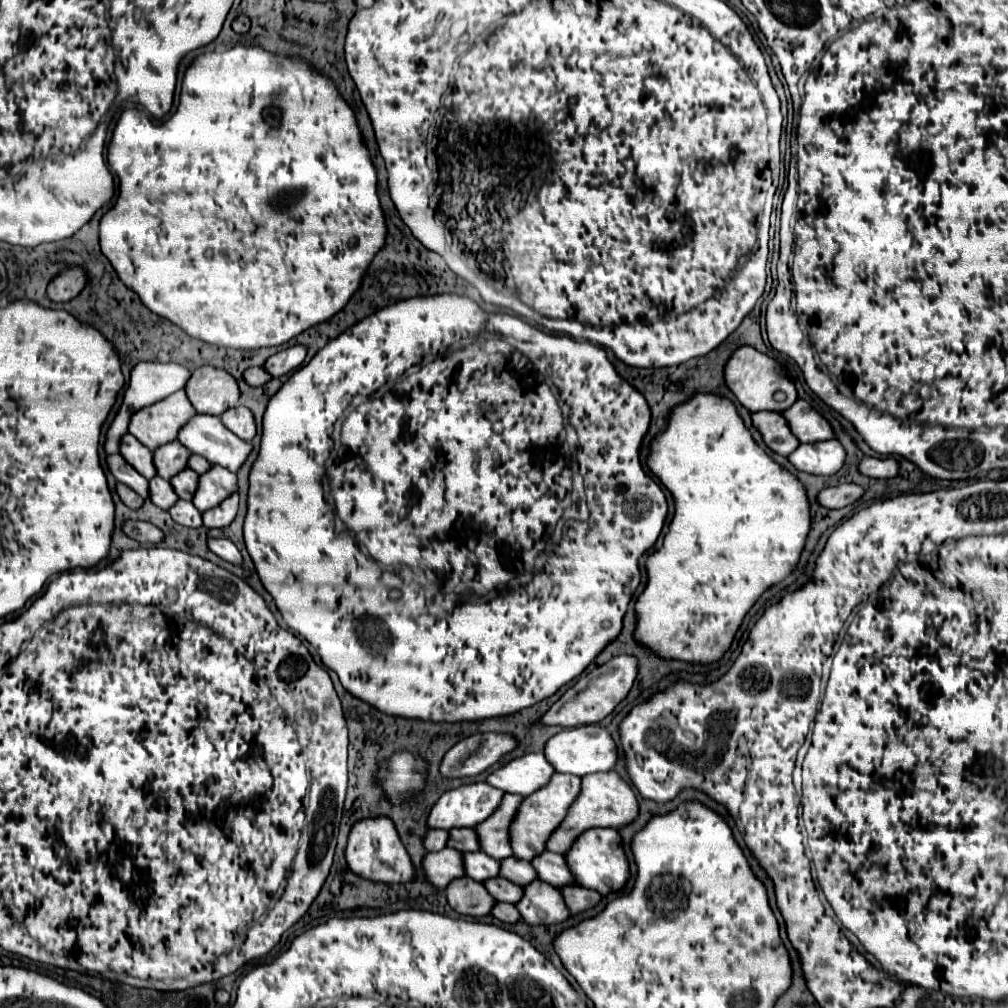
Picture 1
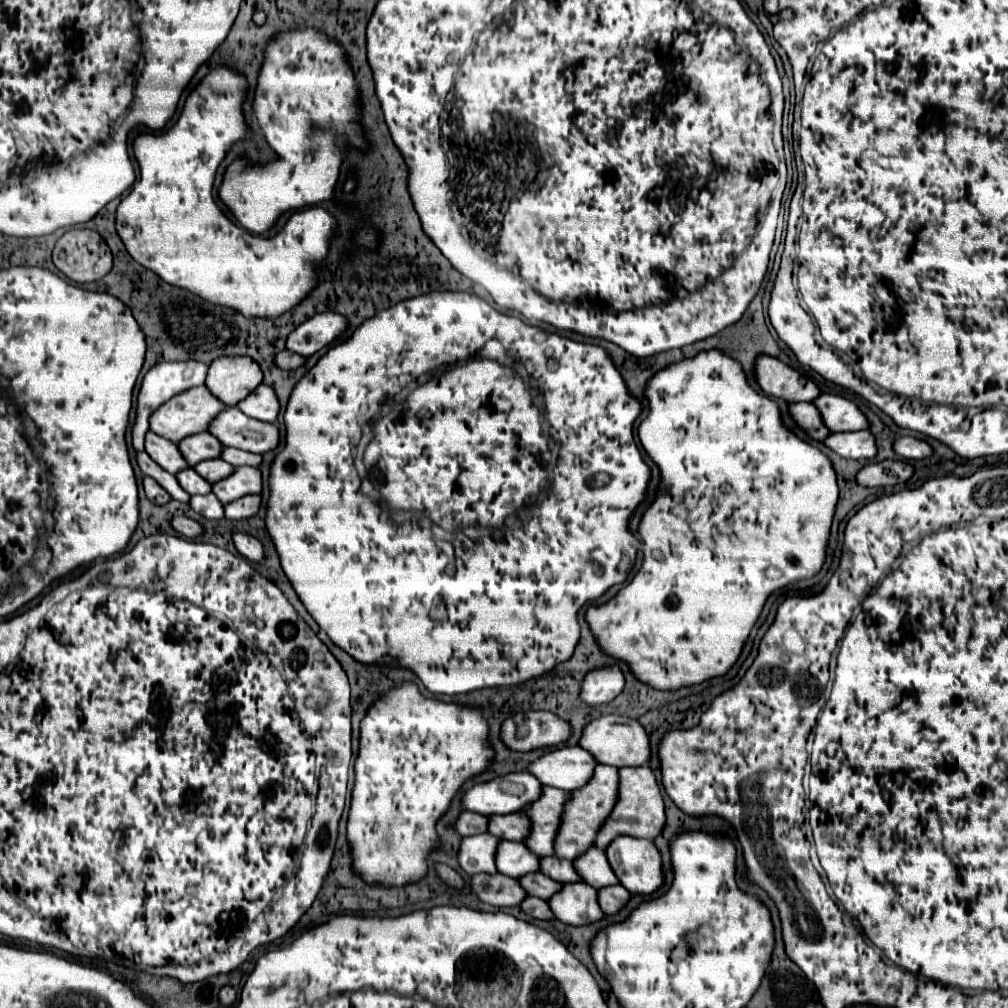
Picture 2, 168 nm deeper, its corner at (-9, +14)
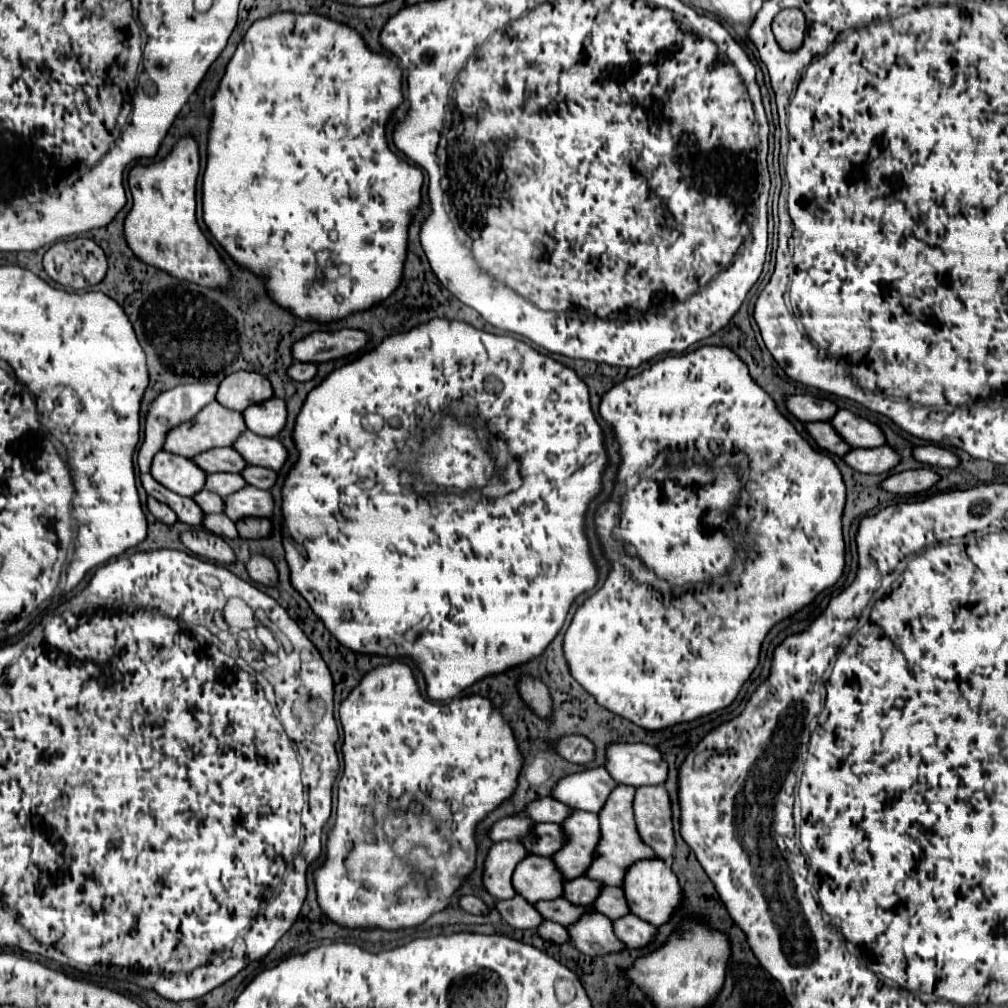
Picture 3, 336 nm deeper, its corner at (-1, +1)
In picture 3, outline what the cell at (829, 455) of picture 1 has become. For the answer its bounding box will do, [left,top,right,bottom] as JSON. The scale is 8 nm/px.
[843,445,899,473]

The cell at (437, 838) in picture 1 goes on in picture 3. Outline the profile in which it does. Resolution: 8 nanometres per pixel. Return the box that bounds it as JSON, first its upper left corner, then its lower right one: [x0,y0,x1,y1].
[487,817,533,843]

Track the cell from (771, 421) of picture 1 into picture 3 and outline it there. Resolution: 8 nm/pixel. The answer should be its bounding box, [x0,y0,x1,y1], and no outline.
[805,421,851,455]

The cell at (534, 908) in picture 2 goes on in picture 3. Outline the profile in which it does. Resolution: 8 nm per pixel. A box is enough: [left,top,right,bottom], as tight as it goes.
[537,921,567,943]

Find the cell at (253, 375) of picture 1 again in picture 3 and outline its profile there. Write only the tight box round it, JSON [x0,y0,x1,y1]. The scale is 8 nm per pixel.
[287,361,317,381]

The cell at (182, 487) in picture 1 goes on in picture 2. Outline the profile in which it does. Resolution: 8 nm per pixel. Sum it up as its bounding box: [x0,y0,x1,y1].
[195,458,235,484]

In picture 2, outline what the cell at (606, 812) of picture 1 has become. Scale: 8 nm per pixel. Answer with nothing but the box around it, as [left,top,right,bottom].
[597,766,665,850]

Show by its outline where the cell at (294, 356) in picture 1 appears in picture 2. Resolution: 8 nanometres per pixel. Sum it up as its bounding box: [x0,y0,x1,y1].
[287,312,347,356]

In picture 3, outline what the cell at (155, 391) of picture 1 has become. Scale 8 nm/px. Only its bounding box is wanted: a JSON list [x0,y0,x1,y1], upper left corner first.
[137,383,217,473]

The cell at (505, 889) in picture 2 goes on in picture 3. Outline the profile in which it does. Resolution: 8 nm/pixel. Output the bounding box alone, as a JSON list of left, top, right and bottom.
[495,895,543,929]

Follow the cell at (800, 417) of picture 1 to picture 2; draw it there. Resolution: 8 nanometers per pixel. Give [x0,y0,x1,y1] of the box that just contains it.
[813,394,869,432]

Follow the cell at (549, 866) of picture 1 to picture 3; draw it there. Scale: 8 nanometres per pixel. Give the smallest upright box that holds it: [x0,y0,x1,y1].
[591,885,629,919]

